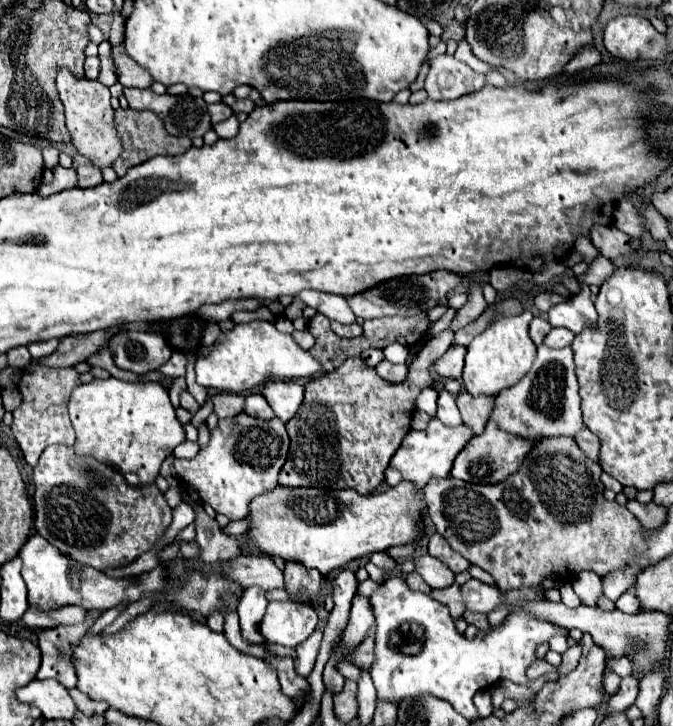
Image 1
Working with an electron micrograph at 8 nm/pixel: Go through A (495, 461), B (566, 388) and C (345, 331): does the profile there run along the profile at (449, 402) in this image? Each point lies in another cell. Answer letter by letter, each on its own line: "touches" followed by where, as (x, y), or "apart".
A: apart
B: apart
C: apart

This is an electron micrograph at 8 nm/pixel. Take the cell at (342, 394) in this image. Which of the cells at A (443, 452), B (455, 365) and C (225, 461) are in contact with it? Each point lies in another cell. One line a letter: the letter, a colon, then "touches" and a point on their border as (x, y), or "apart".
A: touches (393, 454)
B: touches (439, 357)
C: touches (287, 454)

